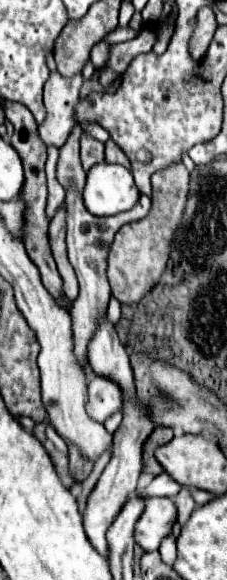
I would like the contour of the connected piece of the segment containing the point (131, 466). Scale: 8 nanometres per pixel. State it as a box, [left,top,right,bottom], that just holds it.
[84,399,154,557]

